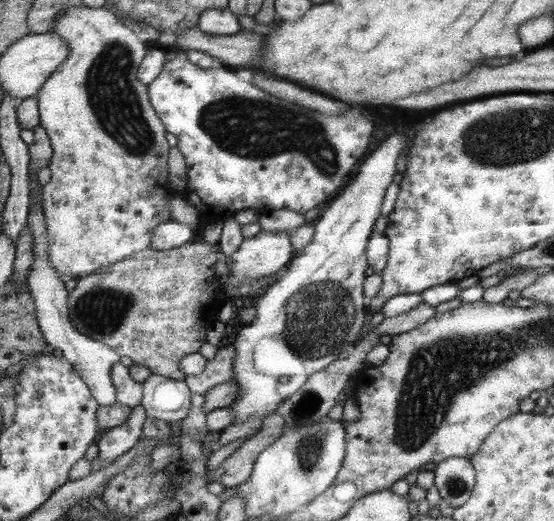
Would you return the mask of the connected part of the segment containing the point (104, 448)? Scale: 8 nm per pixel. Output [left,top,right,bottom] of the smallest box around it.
[96,404,146,462]

